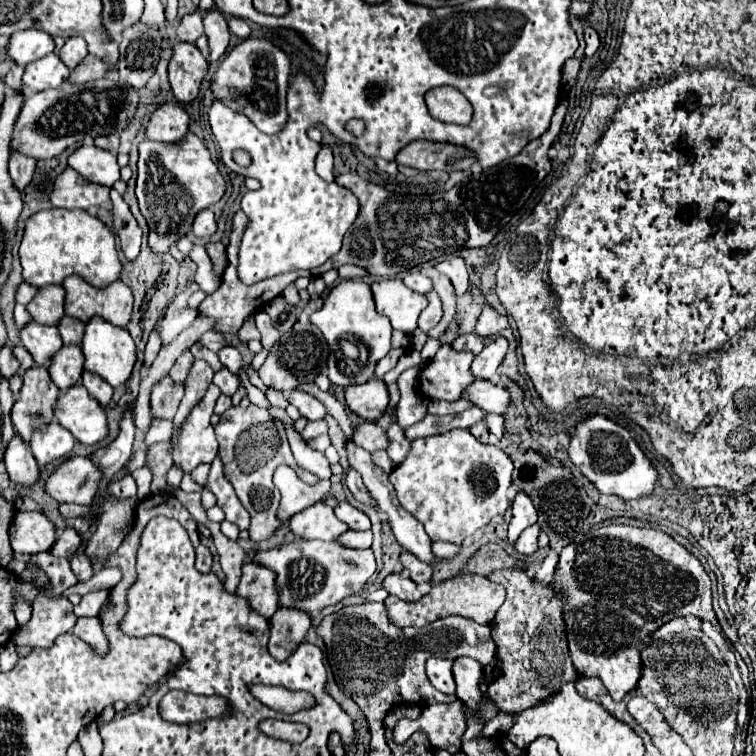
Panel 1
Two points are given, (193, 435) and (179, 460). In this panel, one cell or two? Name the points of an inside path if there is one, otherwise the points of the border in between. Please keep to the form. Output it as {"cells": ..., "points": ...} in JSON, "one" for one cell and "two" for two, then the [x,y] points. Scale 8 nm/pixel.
{"cells":"one","points":[[188,449]]}

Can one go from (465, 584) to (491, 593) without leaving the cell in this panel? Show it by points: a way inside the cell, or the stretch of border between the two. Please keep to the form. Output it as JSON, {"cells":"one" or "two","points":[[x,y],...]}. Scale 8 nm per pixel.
{"cells":"one","points":[[476,594]]}

